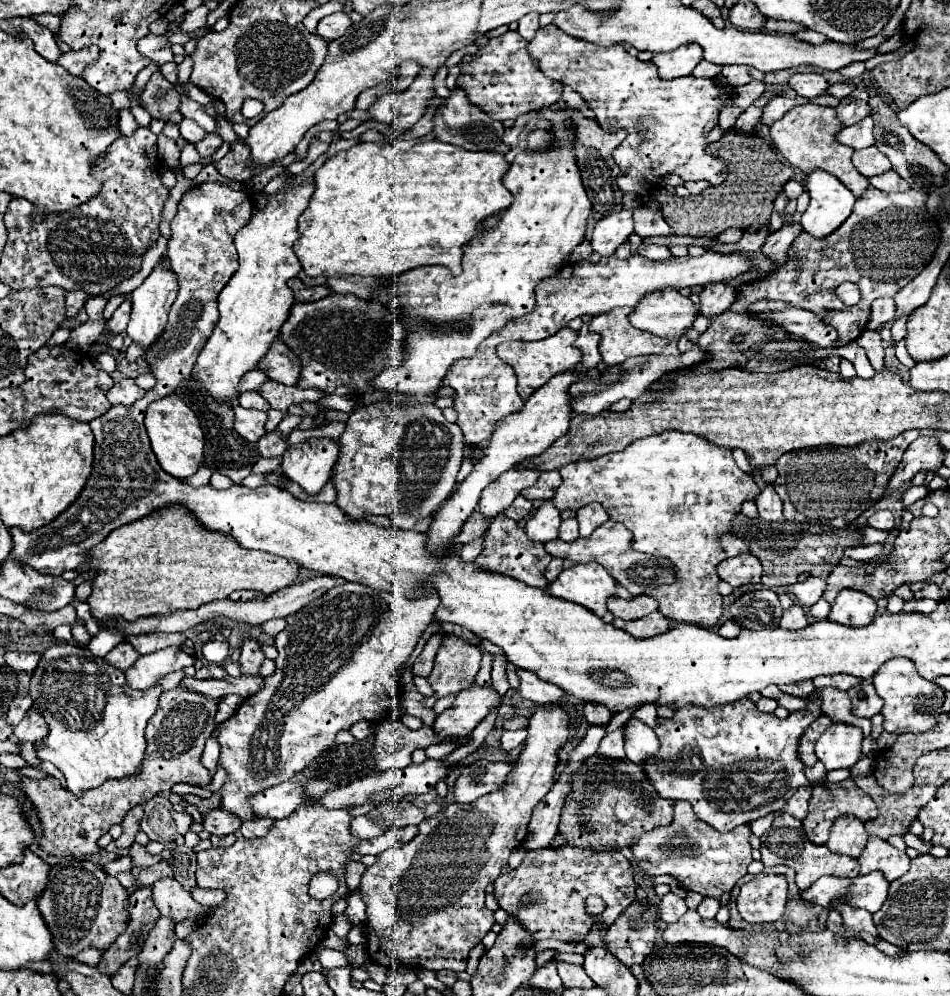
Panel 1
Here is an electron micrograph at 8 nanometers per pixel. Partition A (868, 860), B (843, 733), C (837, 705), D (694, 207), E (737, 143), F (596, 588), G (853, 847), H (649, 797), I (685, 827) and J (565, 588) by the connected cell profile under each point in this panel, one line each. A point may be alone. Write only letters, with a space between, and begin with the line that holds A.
A
B
C
D E
F J
G
H
I

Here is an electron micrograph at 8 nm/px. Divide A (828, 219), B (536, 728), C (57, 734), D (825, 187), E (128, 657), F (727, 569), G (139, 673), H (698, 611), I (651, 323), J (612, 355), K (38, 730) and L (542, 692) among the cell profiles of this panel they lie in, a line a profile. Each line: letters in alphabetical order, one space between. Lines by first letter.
A D
B
C
E
F
G
H
I
J
K
L

